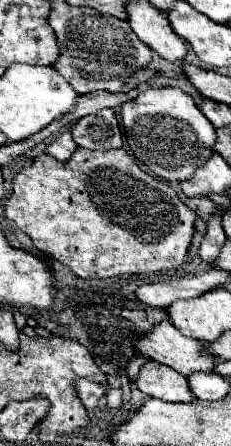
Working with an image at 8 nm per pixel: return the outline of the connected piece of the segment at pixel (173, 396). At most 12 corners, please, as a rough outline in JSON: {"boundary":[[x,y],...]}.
{"boundary":[[149,360],[135,384],[163,402],[193,402],[185,376]]}

